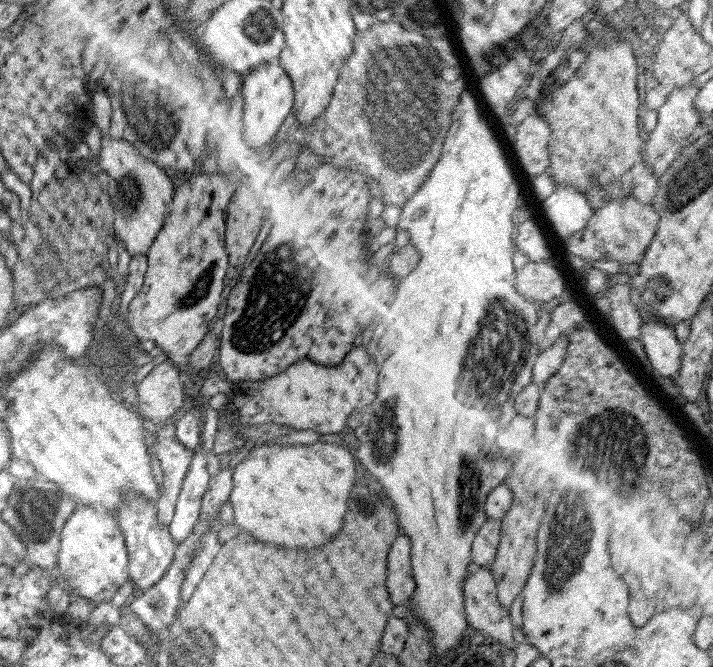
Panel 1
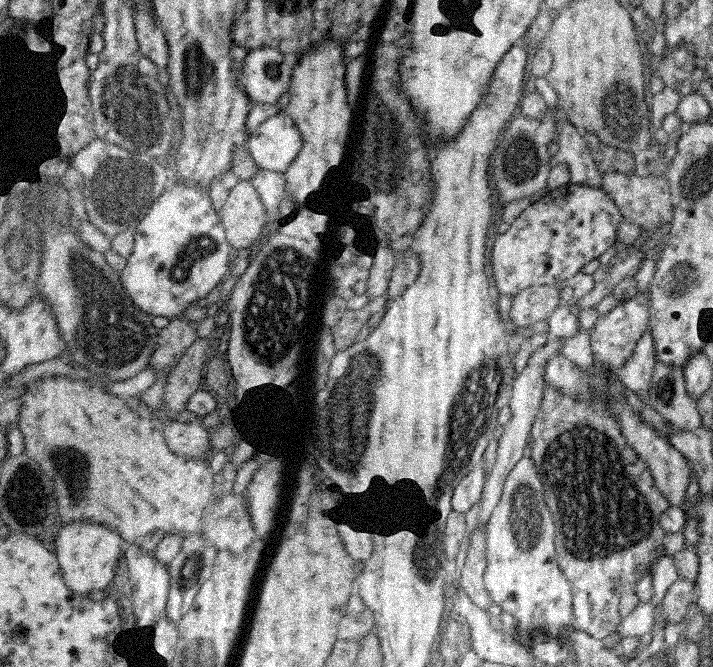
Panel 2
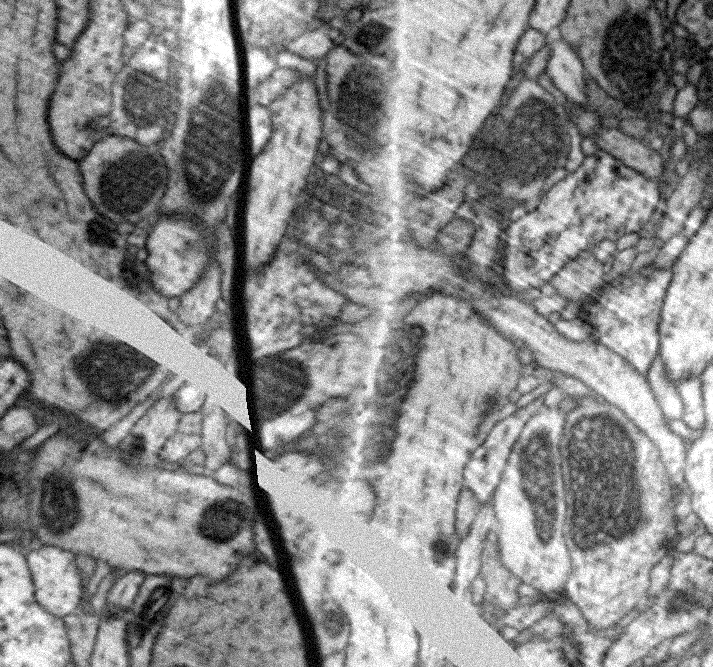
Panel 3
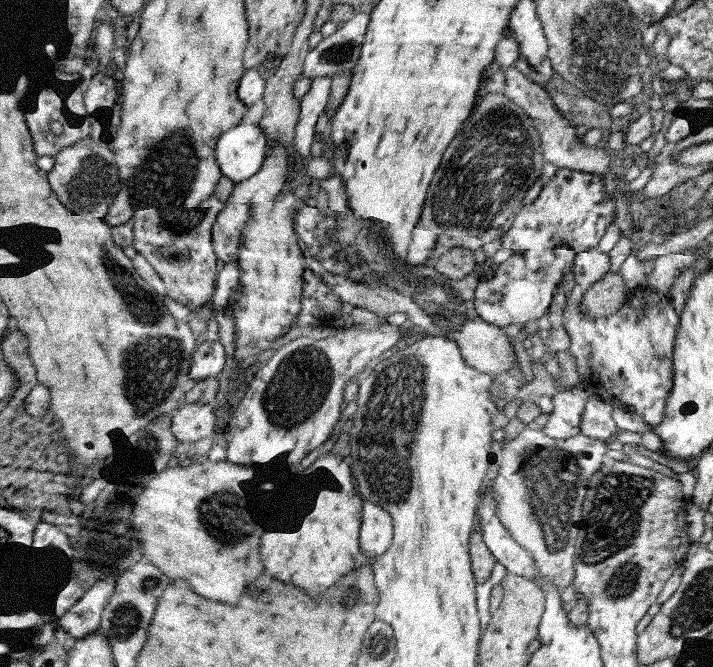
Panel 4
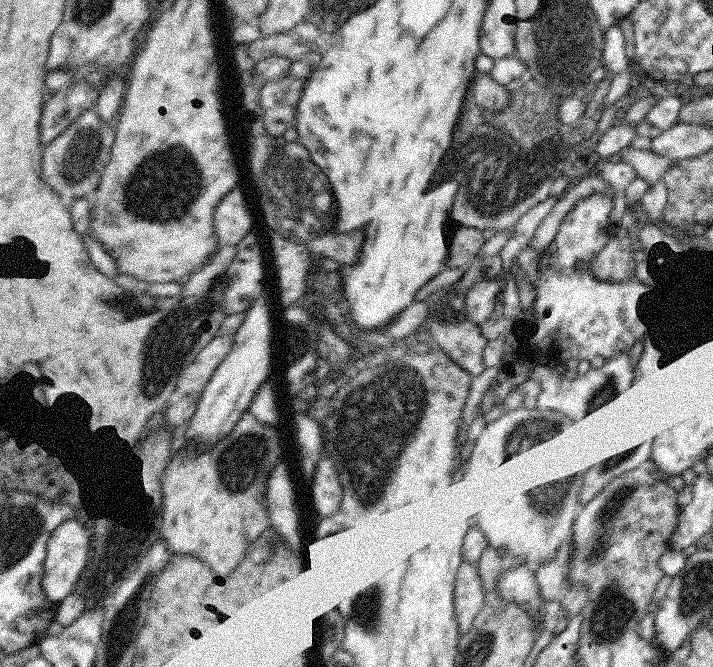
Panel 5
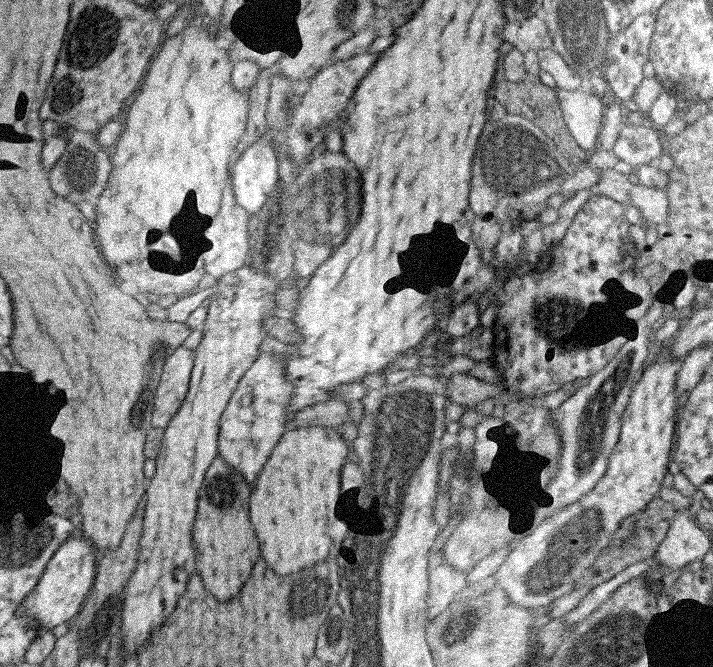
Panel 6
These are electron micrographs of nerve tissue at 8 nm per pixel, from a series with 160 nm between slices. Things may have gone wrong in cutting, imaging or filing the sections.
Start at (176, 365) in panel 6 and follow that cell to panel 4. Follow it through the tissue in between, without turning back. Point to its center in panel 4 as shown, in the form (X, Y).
(191, 423)

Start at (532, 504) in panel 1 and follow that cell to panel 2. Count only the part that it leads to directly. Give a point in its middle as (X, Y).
(471, 582)

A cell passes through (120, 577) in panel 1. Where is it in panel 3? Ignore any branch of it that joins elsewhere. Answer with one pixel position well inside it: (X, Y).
(59, 585)

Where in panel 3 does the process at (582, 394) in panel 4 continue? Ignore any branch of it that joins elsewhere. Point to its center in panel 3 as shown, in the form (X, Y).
(485, 466)

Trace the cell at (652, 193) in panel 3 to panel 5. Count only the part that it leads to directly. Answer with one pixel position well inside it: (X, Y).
(482, 298)

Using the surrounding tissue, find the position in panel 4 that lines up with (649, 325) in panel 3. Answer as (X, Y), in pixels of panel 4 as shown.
(667, 370)

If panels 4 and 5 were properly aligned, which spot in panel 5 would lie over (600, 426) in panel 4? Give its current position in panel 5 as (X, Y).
(583, 389)

